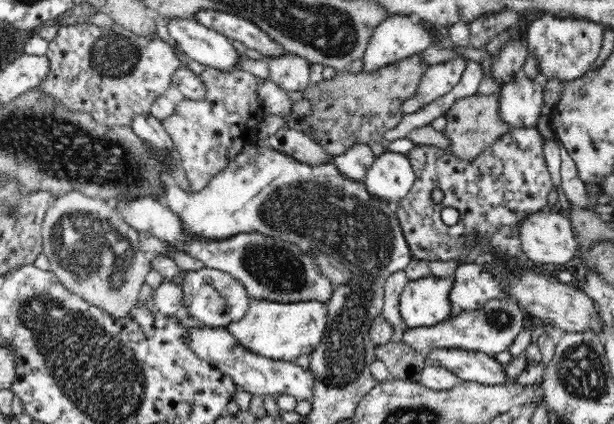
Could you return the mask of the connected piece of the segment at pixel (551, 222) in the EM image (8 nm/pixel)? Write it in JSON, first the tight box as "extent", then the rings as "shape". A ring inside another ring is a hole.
{"extent":[519,212,577,266],"shape":[[[536,212],[519,227],[521,249],[531,264],[563,266],[574,258],[577,241],[565,214]]]}

